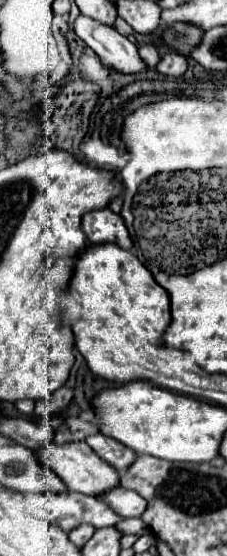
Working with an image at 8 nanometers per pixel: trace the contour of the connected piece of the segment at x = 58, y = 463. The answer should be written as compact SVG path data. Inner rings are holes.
M85 441L67 443L67 445L51 443L41 451L41 459L63 479L69 491L79 491L79 493L97 497L119 485L119 473L107 461L101 461L101 457L97 457L97 453L93 453L93 449Z

